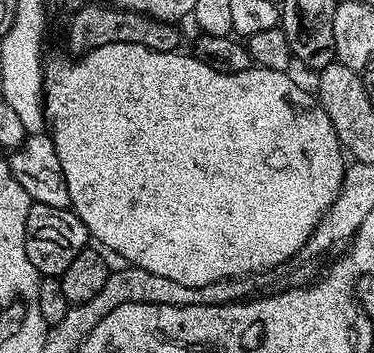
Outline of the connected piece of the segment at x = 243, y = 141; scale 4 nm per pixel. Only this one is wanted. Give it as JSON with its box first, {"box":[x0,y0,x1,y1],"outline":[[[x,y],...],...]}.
{"box":[43,44,346,288],"outline":[[[111,44],[110,46],[102,46],[101,48],[95,48],[89,52],[85,52],[79,58],[68,58],[72,60],[52,60],[50,62],[48,60],[43,65],[43,106],[45,118],[47,120],[47,127],[50,129],[54,150],[57,151],[58,162],[61,163],[66,188],[69,190],[71,211],[75,212],[76,217],[84,223],[89,237],[101,249],[107,250],[109,253],[111,253],[110,251],[117,252],[124,259],[121,261],[127,262],[133,268],[150,270],[150,274],[162,274],[162,278],[170,278],[170,282],[178,282],[182,286],[194,286],[197,288],[198,286],[206,286],[215,280],[225,280],[231,276],[251,276],[257,272],[268,272],[269,270],[273,270],[272,268],[278,267],[279,264],[286,263],[291,256],[293,258],[299,257],[300,252],[304,249],[305,242],[307,242],[314,230],[314,226],[324,217],[326,210],[334,202],[334,198],[338,198],[338,190],[342,186],[342,178],[344,177],[346,167],[346,160],[342,155],[340,139],[336,137],[336,131],[326,114],[326,110],[321,106],[319,99],[309,89],[308,93],[302,85],[295,84],[288,72],[251,66],[238,73],[219,73],[218,70],[212,69],[210,65],[197,60],[192,54],[187,54],[187,56],[180,55],[181,53],[179,51],[151,52],[146,46],[138,46],[137,44]]]}

